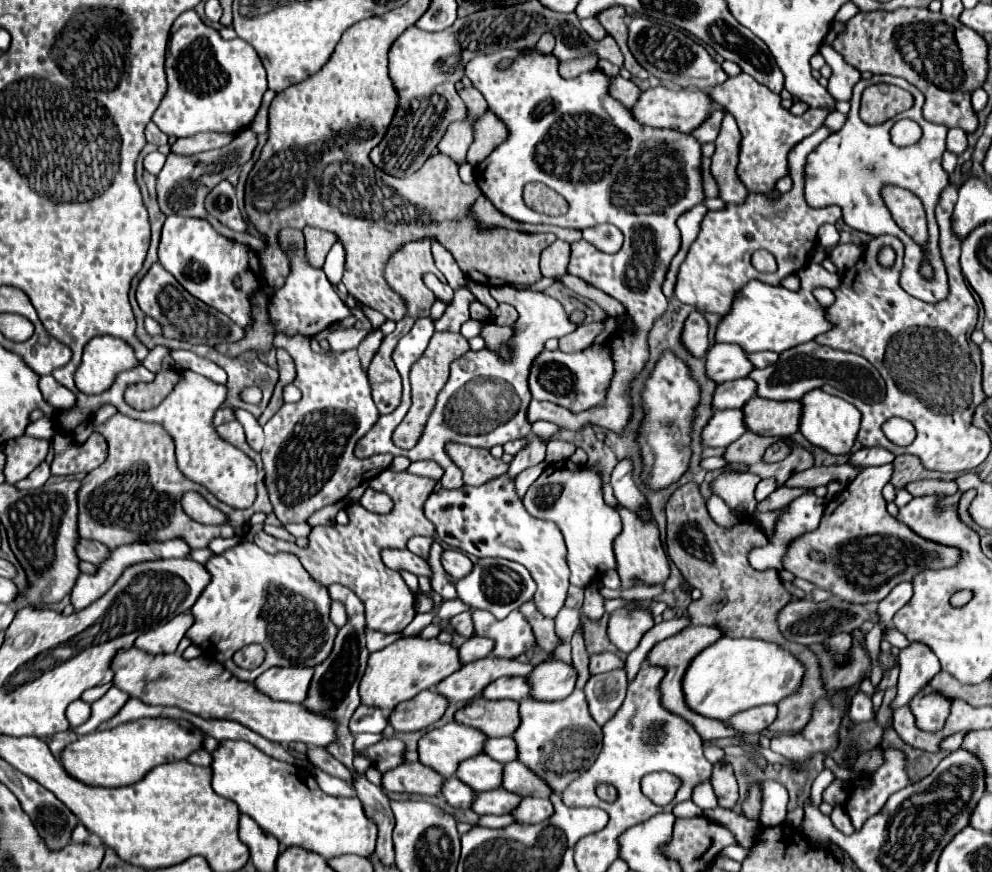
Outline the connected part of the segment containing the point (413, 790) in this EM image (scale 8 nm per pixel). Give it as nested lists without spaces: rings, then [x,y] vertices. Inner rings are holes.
[[[413,762],[413,764],[401,764],[399,768],[393,768],[391,772],[383,774],[383,788],[387,792],[399,792],[399,794],[421,794],[421,796],[437,796],[441,792],[441,784],[445,780],[433,772],[431,768]]]

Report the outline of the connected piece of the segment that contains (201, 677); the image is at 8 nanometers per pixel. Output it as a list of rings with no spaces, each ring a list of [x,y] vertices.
[[[139,648],[119,650],[113,656],[115,686],[127,692],[131,698],[139,698],[145,704],[177,706],[185,712],[213,720],[235,720],[253,732],[273,742],[305,742],[307,746],[327,746],[335,740],[335,722],[307,712],[301,704],[275,702],[261,694],[251,682],[241,682],[219,662],[209,662],[205,656],[185,660],[179,654],[149,654]]]

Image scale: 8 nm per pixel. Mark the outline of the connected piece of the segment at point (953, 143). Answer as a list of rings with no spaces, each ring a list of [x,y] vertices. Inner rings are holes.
[[[951,128],[947,134],[947,150],[961,154],[967,148],[967,136],[961,128]]]

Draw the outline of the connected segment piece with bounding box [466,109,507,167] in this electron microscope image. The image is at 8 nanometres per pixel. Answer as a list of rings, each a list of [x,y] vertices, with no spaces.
[[[488,109],[479,120],[475,120],[473,129],[474,141],[468,149],[466,161],[475,167],[506,140],[507,126]]]

